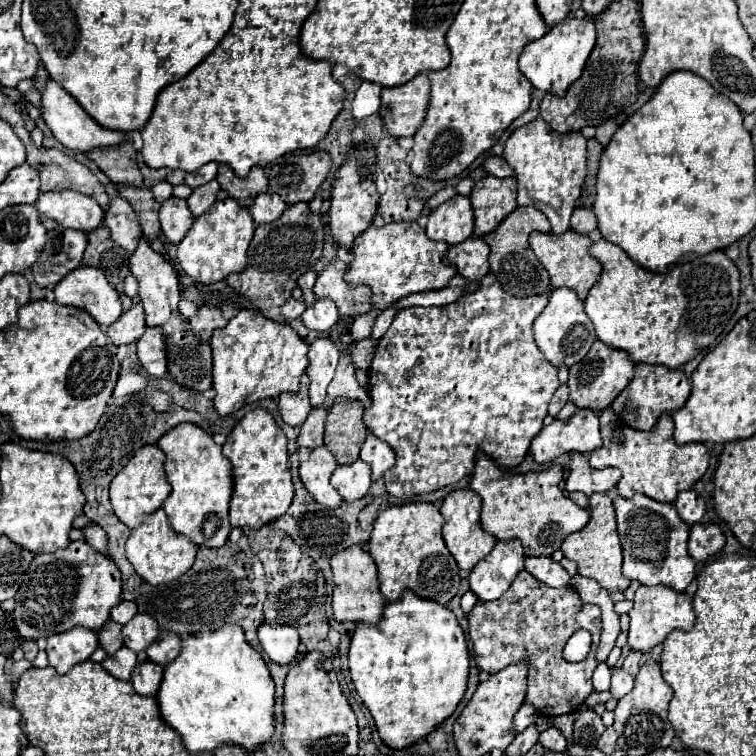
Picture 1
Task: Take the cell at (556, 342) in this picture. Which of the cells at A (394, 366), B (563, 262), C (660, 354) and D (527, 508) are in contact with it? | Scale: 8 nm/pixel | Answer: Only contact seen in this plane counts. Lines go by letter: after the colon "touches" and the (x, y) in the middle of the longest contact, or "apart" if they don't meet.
A: touches (534, 337)
B: touches (571, 289)
C: touches (589, 319)
D: apart

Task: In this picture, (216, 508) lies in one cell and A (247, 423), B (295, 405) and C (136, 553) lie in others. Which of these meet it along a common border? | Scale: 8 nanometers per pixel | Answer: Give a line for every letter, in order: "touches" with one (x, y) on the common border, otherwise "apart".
A: touches (231, 483)
B: apart
C: touches (176, 530)

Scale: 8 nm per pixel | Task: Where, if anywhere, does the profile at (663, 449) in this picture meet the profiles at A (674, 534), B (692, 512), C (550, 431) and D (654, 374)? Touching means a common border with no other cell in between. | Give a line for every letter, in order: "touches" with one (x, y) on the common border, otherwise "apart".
A: touches (641, 493)
B: touches (680, 491)
C: touches (599, 433)
D: touches (631, 426)

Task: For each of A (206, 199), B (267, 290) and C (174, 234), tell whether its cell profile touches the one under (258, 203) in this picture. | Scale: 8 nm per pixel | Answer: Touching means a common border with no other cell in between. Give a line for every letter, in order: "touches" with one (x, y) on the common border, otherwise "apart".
A: apart
B: touches (275, 220)
C: apart

